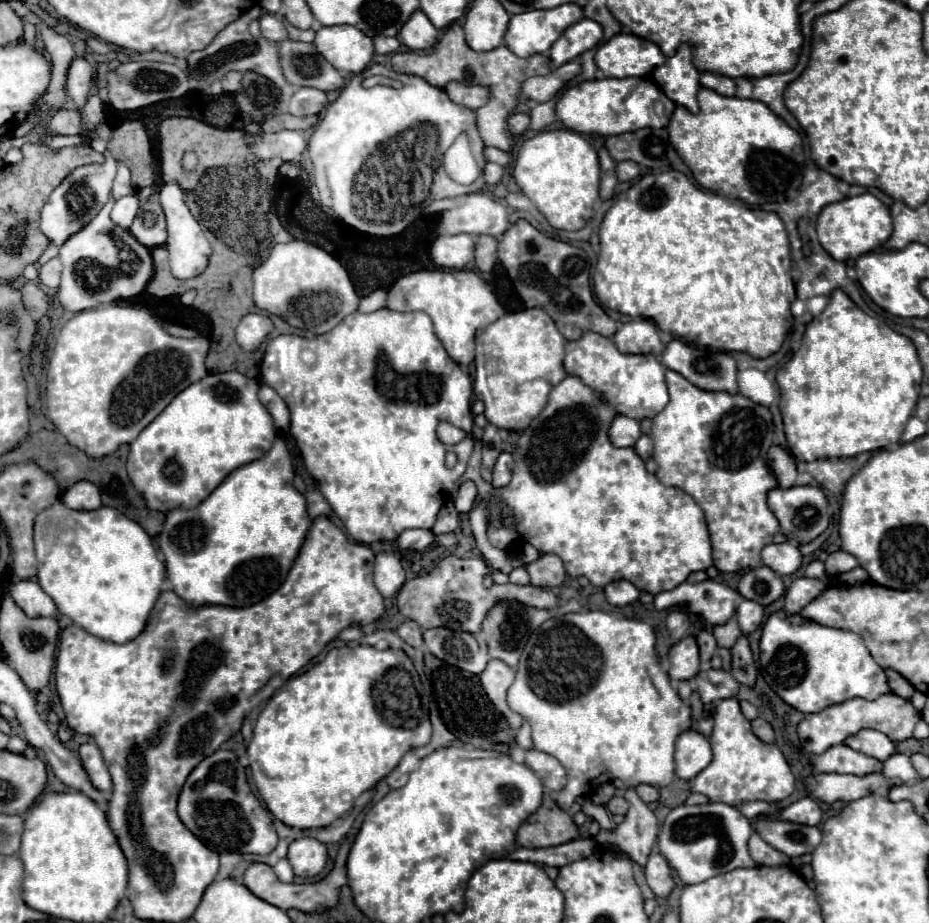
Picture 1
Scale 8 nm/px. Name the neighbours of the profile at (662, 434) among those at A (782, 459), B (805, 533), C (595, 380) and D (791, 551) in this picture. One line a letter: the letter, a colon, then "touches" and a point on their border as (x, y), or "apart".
A: touches (770, 467)
B: touches (771, 510)
C: touches (668, 395)
D: touches (761, 550)

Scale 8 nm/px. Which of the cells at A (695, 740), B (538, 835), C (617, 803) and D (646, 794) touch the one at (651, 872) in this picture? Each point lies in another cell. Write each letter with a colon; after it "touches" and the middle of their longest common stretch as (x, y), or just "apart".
A: apart
B: apart
C: apart
D: apart

